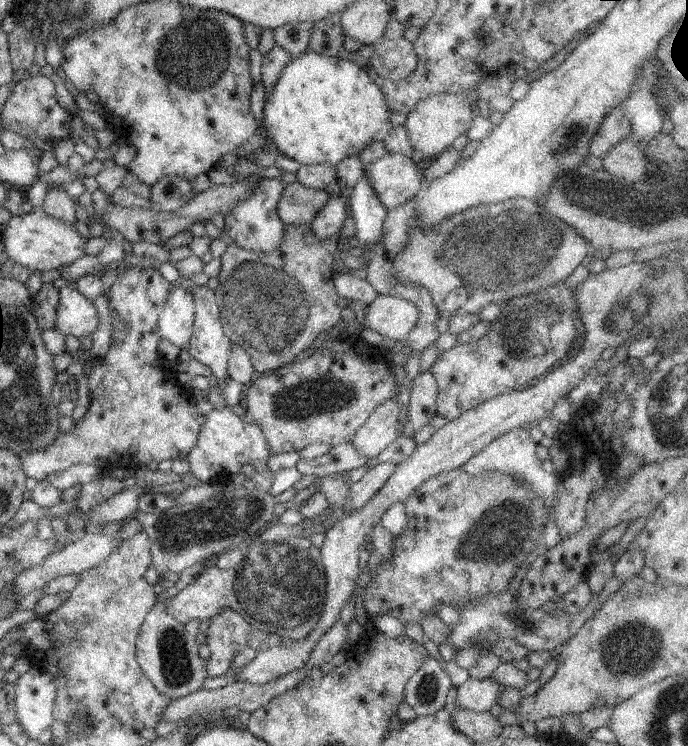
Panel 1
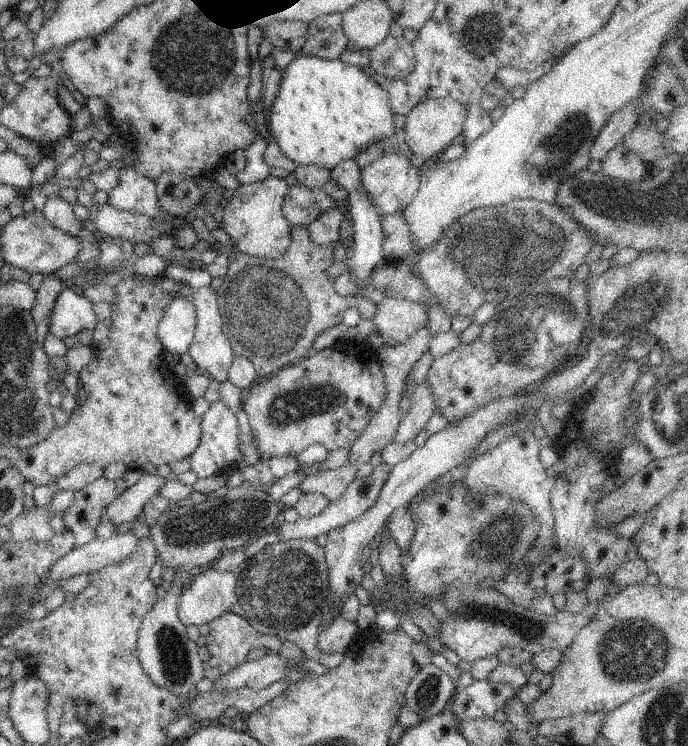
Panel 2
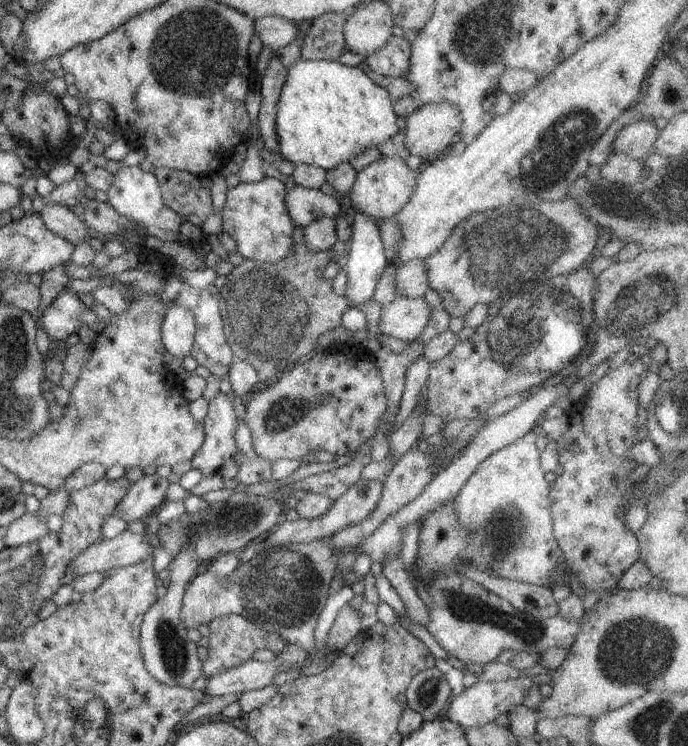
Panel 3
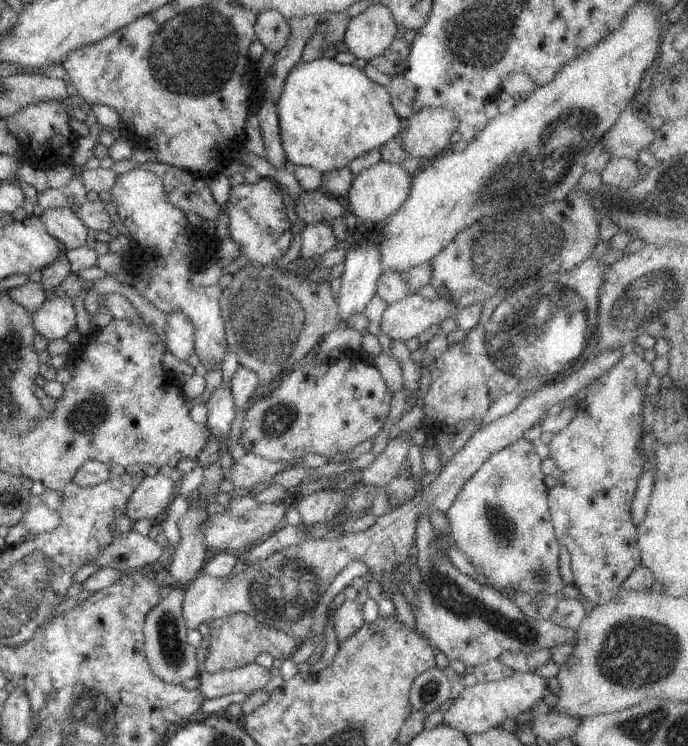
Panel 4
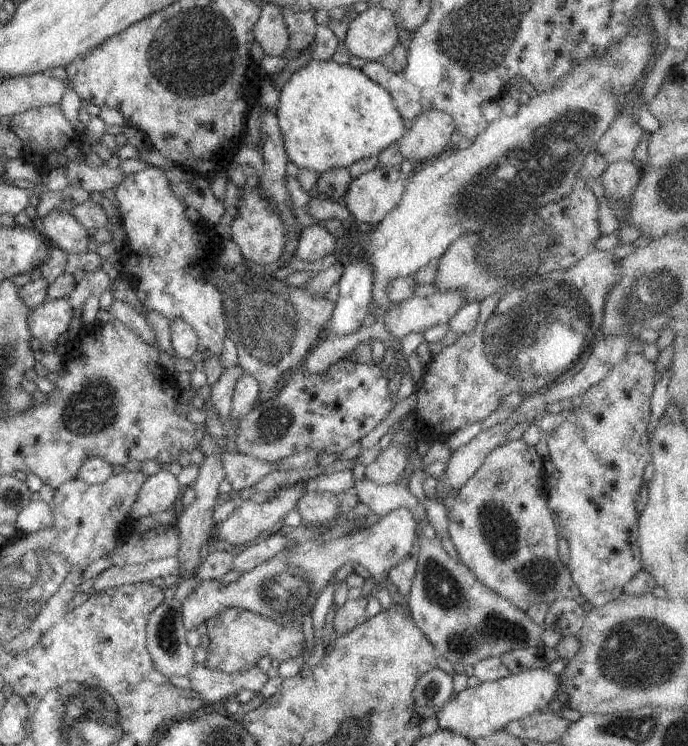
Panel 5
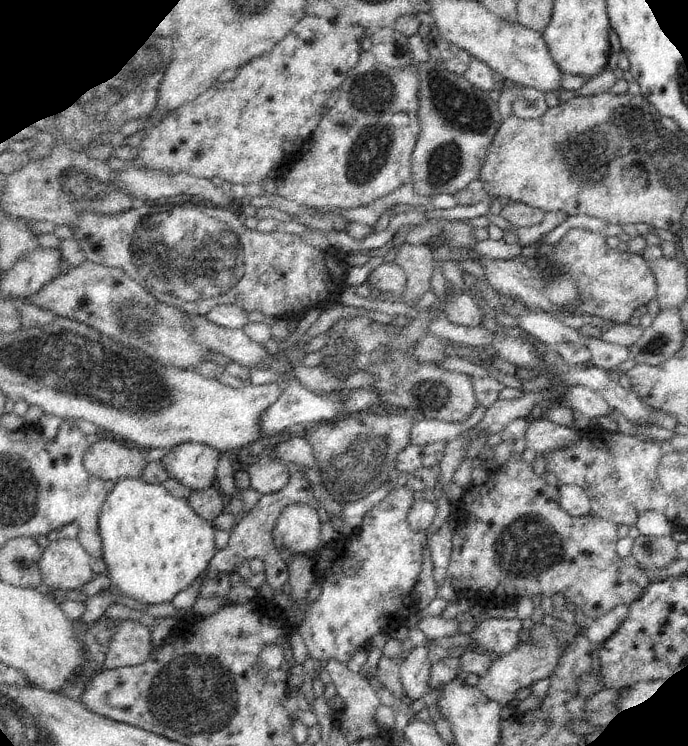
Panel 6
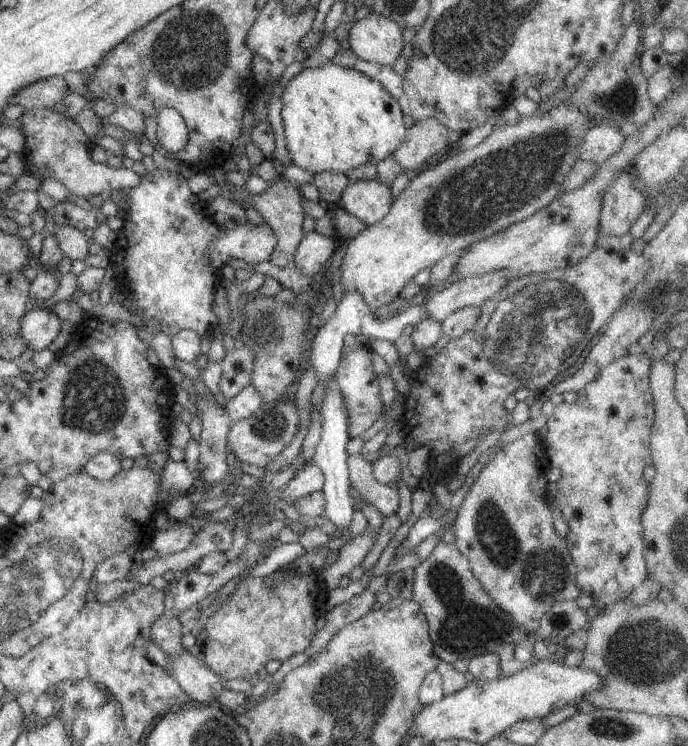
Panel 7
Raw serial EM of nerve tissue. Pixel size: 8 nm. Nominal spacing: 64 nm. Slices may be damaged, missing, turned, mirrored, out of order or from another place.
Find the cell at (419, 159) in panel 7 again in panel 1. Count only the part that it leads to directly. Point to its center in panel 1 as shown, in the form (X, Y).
(436, 122)

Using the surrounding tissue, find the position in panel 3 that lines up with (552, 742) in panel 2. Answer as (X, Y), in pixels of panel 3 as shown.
(552, 742)

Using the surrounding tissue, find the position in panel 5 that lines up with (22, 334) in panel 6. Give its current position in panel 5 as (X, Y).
(580, 151)

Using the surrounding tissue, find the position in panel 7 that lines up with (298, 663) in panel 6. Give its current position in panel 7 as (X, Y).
(151, 152)

